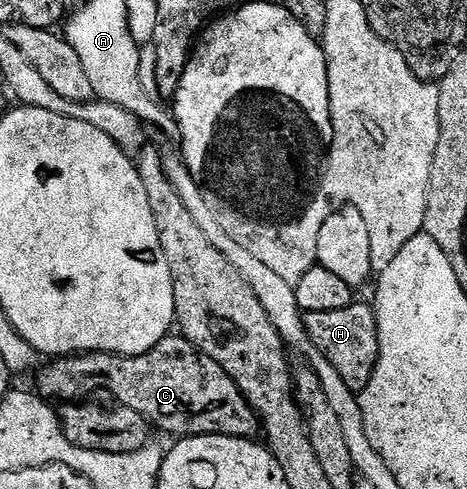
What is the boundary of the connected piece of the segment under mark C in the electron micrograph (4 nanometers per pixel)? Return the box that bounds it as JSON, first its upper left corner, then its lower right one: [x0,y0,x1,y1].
[35,337,258,440]

